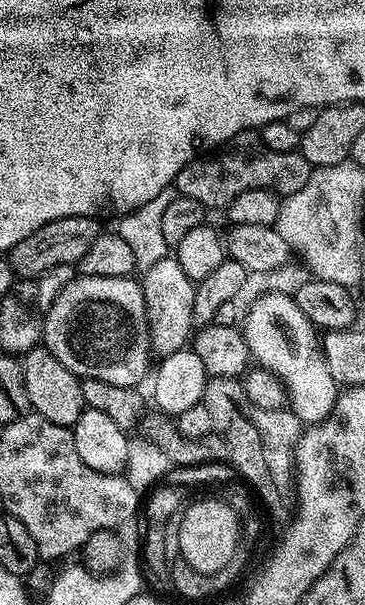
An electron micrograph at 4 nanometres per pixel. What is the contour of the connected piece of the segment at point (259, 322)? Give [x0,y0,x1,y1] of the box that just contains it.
[243,291,339,425]

